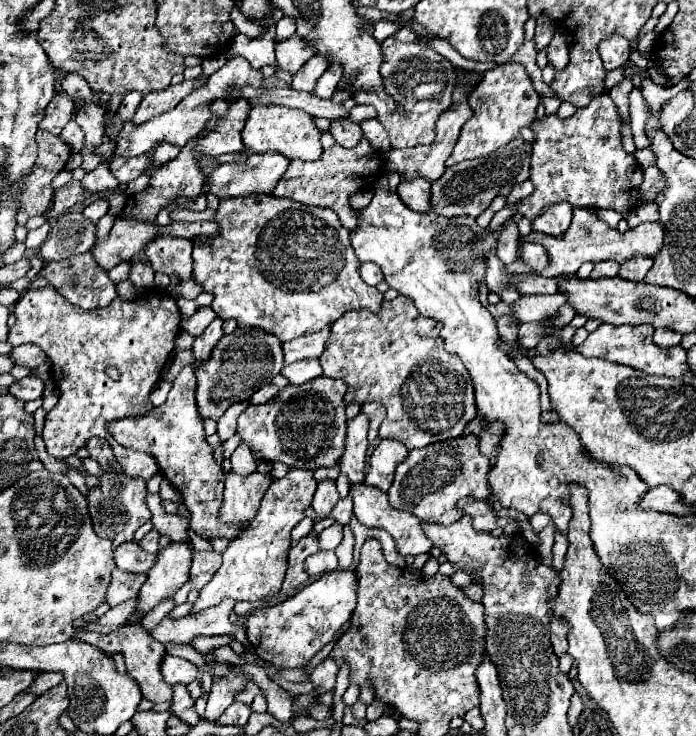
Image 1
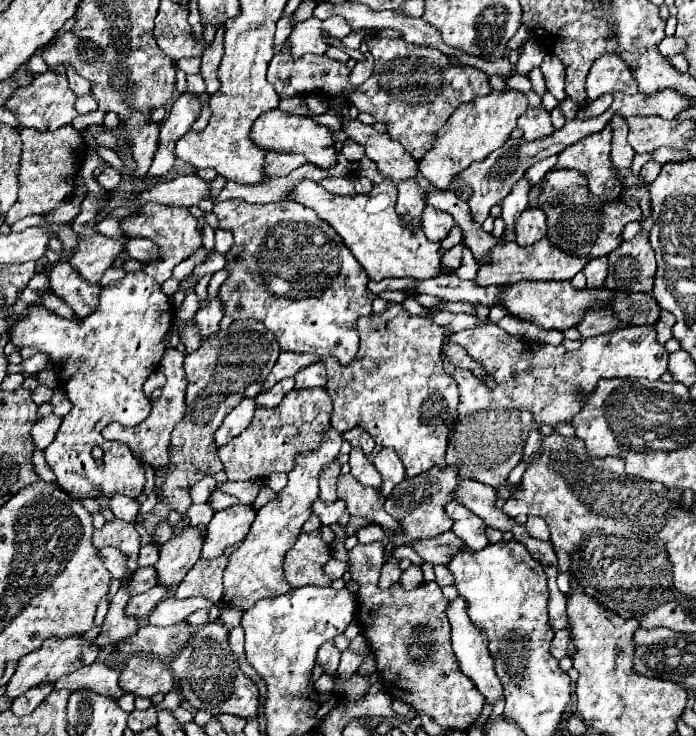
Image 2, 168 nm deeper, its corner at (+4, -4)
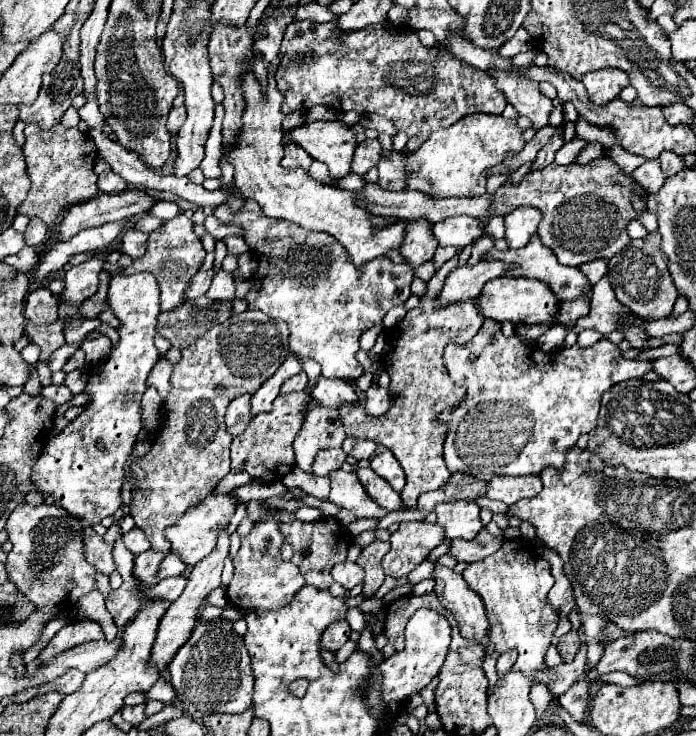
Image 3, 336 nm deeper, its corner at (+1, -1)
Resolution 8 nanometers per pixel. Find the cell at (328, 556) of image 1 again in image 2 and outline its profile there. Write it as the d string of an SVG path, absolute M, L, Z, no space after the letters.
M334 557L324 565L324 573L326 573L330 579L338 579L338 577L342 577L344 571L348 571L348 563L342 563L342 561L334 559Z

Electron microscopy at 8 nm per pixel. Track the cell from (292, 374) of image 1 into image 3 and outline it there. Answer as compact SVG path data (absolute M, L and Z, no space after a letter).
M321 378L313 388L313 400L319 406L339 408L343 404L359 404L359 396L351 384L337 378Z

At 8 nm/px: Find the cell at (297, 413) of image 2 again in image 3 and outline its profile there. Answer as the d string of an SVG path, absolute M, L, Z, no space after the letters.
M289 392L279 394L273 402L271 412L257 414L243 434L239 434L231 444L231 470L249 472L251 478L263 480L263 482L275 482L281 480L291 468L295 466L295 452L293 452L293 440L297 432L303 426L305 410L313 406L315 402L309 400L305 392Z

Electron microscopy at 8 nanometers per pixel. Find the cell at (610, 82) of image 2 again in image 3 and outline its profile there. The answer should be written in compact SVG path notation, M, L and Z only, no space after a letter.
M603 68L599 72L587 72L581 82L591 104L603 106L619 96L619 92L629 84L629 76L619 68Z

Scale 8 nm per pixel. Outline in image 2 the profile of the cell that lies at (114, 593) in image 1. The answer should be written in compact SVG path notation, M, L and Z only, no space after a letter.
M140 567L126 583L128 583L126 587L128 587L130 595L144 593L156 585L156 571L154 571L154 567Z

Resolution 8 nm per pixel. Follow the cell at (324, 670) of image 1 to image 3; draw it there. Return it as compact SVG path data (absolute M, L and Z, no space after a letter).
M337 620L337 622L329 624L327 630L323 632L321 644L325 650L335 652L337 648L341 648L349 640L349 634L351 634L351 626L347 624L347 620Z

